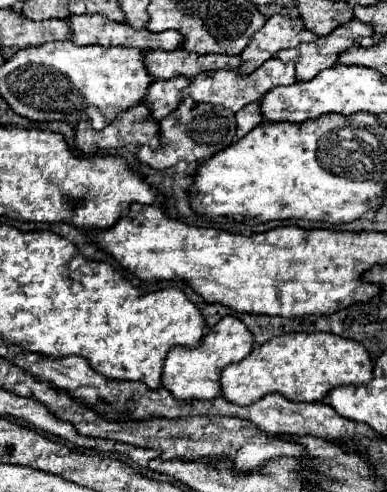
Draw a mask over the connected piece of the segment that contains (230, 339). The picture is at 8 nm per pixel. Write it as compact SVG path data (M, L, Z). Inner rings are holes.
M224 316L204 338L198 348L172 348L166 358L162 386L178 400L212 400L220 396L220 372L234 362L246 358L254 348L252 332L234 316Z

